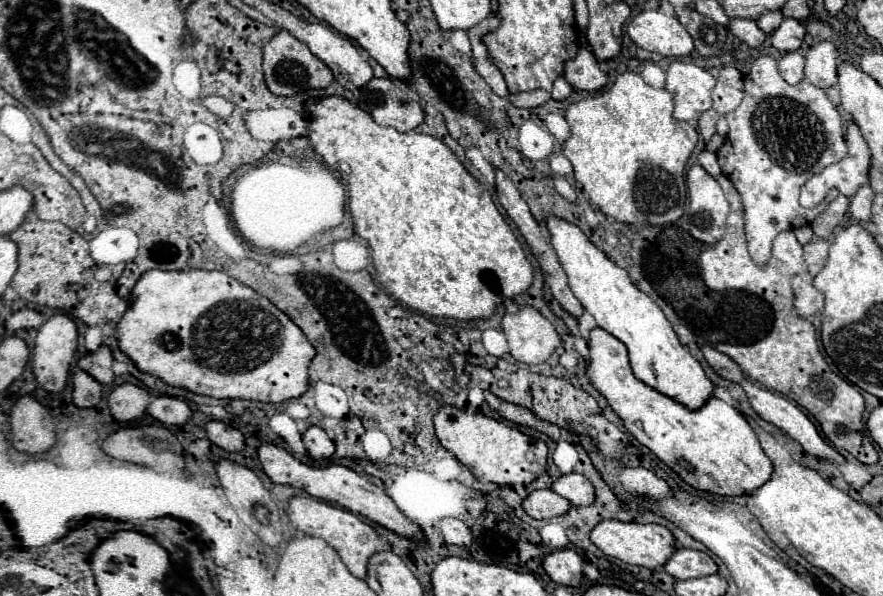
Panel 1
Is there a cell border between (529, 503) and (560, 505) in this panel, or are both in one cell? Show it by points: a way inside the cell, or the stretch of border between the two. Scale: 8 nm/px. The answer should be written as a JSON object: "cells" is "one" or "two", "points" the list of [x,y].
{"cells":"one","points":[[545,506]]}

